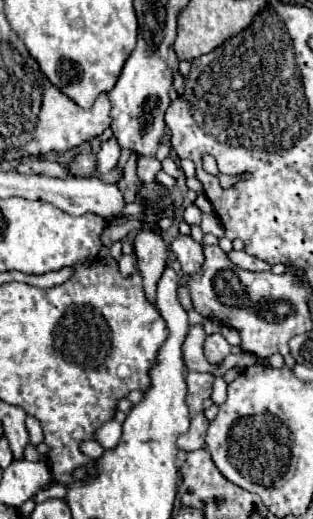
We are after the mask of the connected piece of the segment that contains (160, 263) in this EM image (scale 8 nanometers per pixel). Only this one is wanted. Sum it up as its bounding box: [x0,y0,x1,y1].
[134,229,168,305]

